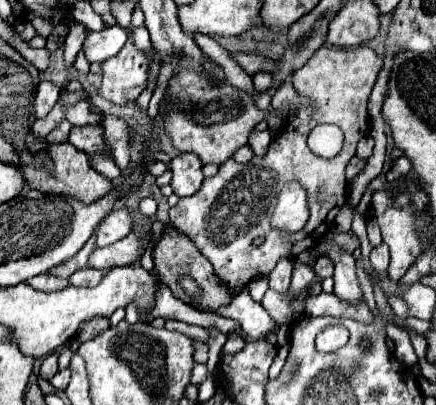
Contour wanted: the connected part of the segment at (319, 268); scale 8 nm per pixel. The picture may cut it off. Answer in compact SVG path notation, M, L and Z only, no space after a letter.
M320 256L320 258L316 260L316 264L314 264L314 272L318 274L320 280L330 278L330 276L334 274L334 262L332 262L330 258L326 258L326 256Z

